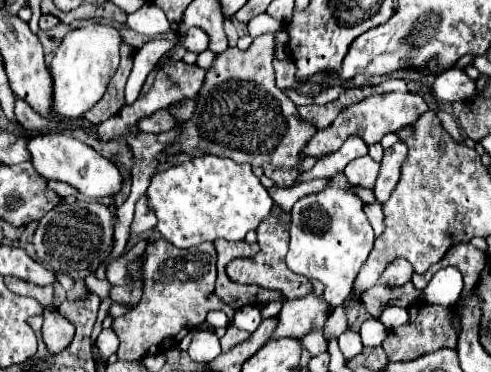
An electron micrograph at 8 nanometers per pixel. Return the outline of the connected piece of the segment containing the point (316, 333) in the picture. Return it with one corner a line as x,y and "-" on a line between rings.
313,329
302,338
302,345
312,356
316,356
327,350
327,341
320,329

